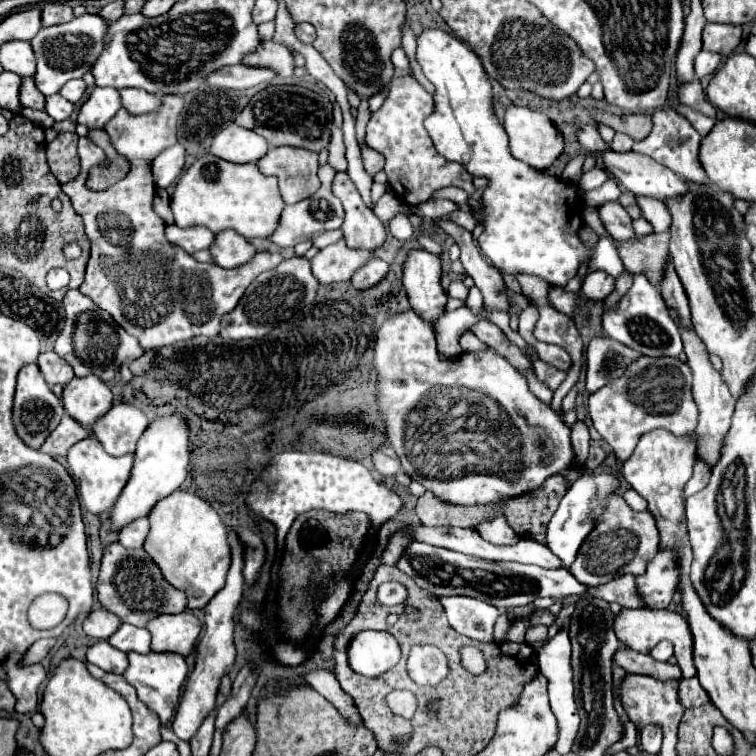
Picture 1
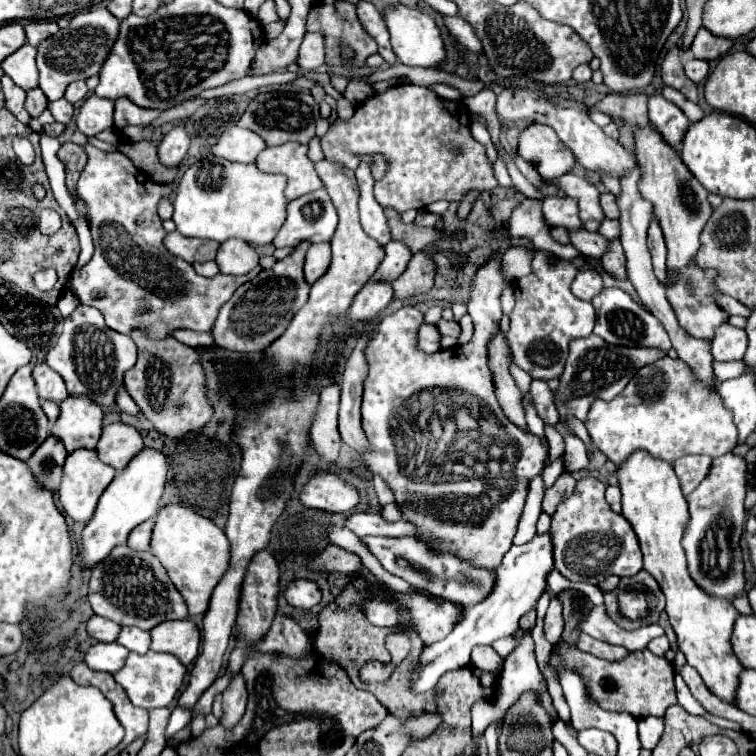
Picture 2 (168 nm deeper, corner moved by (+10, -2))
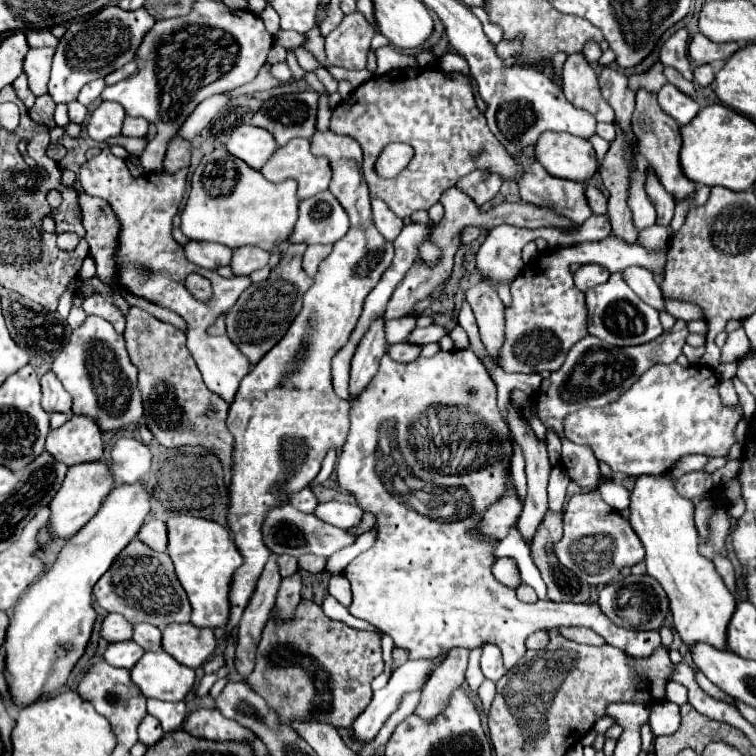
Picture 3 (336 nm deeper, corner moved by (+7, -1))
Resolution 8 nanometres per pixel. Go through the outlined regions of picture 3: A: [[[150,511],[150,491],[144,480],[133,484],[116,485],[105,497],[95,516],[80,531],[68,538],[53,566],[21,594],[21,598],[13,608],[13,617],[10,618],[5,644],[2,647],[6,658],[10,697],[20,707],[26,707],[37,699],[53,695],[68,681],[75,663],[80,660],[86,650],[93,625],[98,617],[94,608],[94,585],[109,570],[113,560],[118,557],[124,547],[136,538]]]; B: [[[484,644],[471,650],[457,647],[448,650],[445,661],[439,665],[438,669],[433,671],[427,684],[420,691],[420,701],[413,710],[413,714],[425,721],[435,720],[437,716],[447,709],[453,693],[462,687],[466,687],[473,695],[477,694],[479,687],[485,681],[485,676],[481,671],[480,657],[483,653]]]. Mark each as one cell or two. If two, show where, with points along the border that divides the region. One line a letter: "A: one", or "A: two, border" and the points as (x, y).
A: one
B: two, border (470, 650), (464, 669), (465, 686)

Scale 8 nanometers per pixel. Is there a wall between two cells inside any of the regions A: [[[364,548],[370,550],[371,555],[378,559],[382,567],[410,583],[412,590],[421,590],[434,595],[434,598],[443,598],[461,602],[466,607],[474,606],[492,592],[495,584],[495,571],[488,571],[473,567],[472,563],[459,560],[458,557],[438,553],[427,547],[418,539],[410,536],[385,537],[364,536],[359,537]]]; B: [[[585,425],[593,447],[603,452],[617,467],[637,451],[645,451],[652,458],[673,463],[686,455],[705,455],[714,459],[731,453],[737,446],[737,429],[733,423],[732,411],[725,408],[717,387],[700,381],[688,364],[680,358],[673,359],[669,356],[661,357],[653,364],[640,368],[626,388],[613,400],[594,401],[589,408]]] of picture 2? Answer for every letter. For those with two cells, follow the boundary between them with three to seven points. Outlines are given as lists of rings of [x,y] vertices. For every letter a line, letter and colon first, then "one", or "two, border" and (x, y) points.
A: one
B: one

